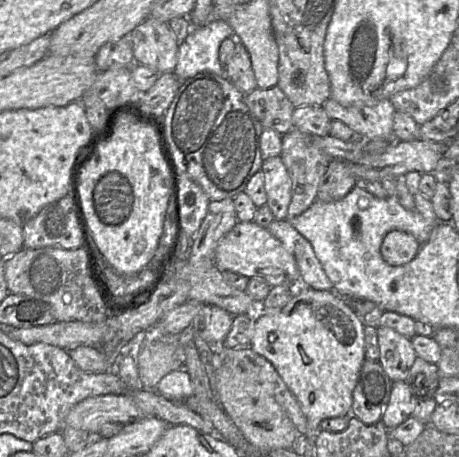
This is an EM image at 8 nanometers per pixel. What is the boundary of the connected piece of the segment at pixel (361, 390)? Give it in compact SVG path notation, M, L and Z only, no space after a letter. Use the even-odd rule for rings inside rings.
M365 359L353 390L351 416L364 424L381 421L390 399L392 381L378 361Z

